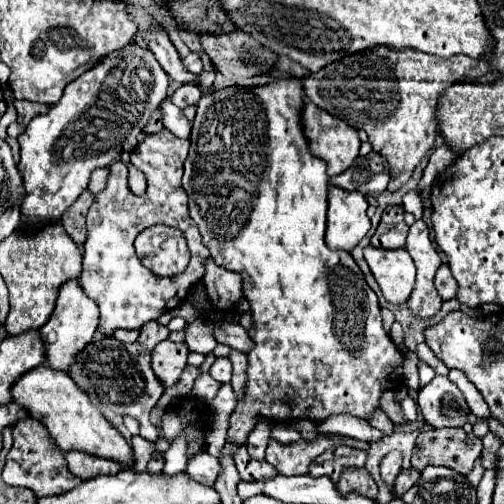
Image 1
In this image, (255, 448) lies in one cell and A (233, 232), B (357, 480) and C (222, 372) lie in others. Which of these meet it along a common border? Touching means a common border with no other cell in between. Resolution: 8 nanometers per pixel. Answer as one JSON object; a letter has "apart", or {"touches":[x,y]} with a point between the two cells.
{"A":{"touches":[255,425]},"B":"apart","C":"apart"}

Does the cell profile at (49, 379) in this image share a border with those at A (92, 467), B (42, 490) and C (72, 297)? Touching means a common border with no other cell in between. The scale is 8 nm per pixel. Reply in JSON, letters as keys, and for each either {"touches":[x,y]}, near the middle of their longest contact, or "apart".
{"A":{"touches":[94,455]},"B":{"touches":[49,433]},"C":{"touches":[53,369]}}

